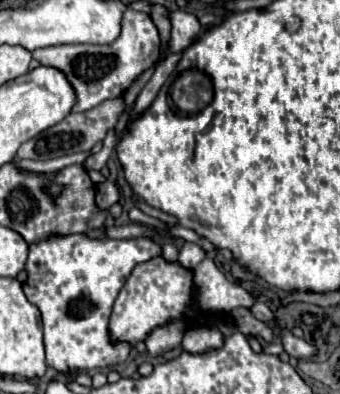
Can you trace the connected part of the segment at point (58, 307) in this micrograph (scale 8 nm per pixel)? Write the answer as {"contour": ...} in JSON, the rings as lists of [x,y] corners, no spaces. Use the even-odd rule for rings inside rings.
{"contour":[[[65,234],[33,242],[25,264],[27,280],[23,292],[41,310],[47,366],[77,376],[83,370],[101,370],[121,364],[129,356],[131,346],[113,344],[109,340],[107,322],[113,302],[131,270],[139,262],[147,262],[159,254],[161,246],[149,238],[113,240]]]}

